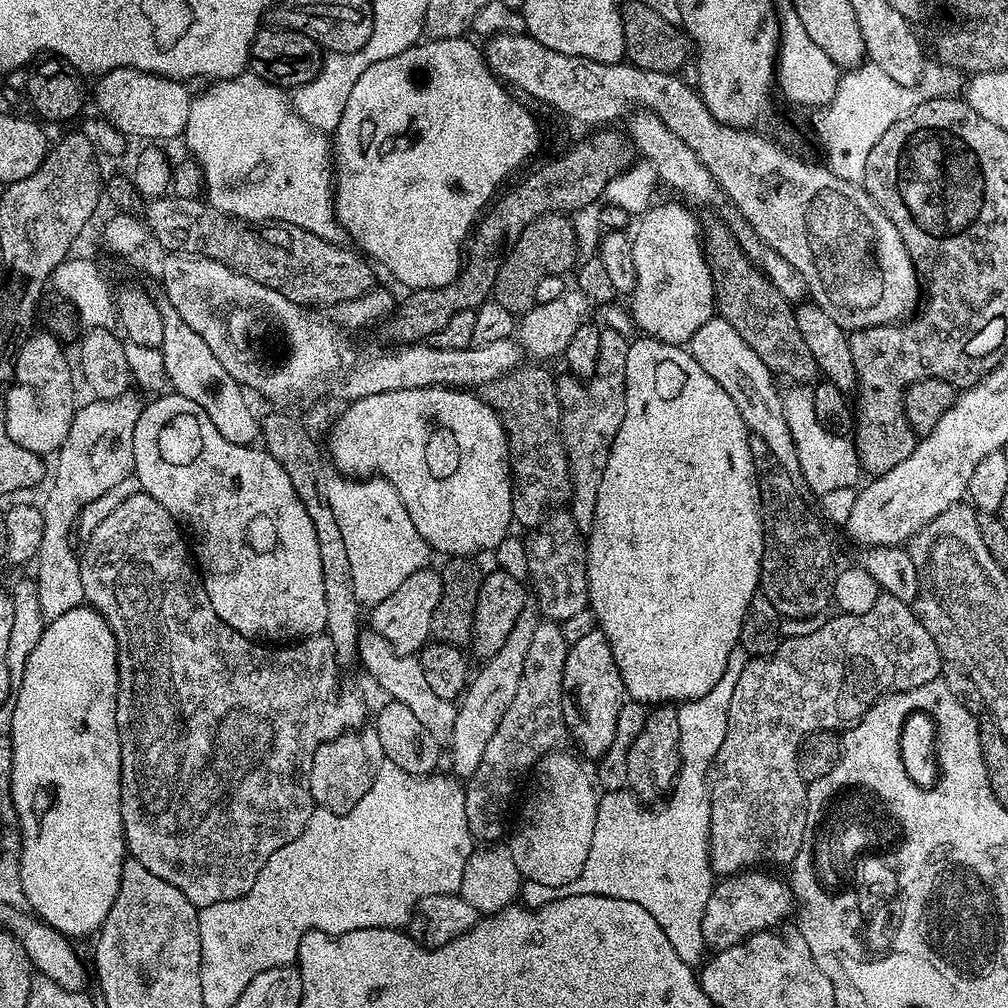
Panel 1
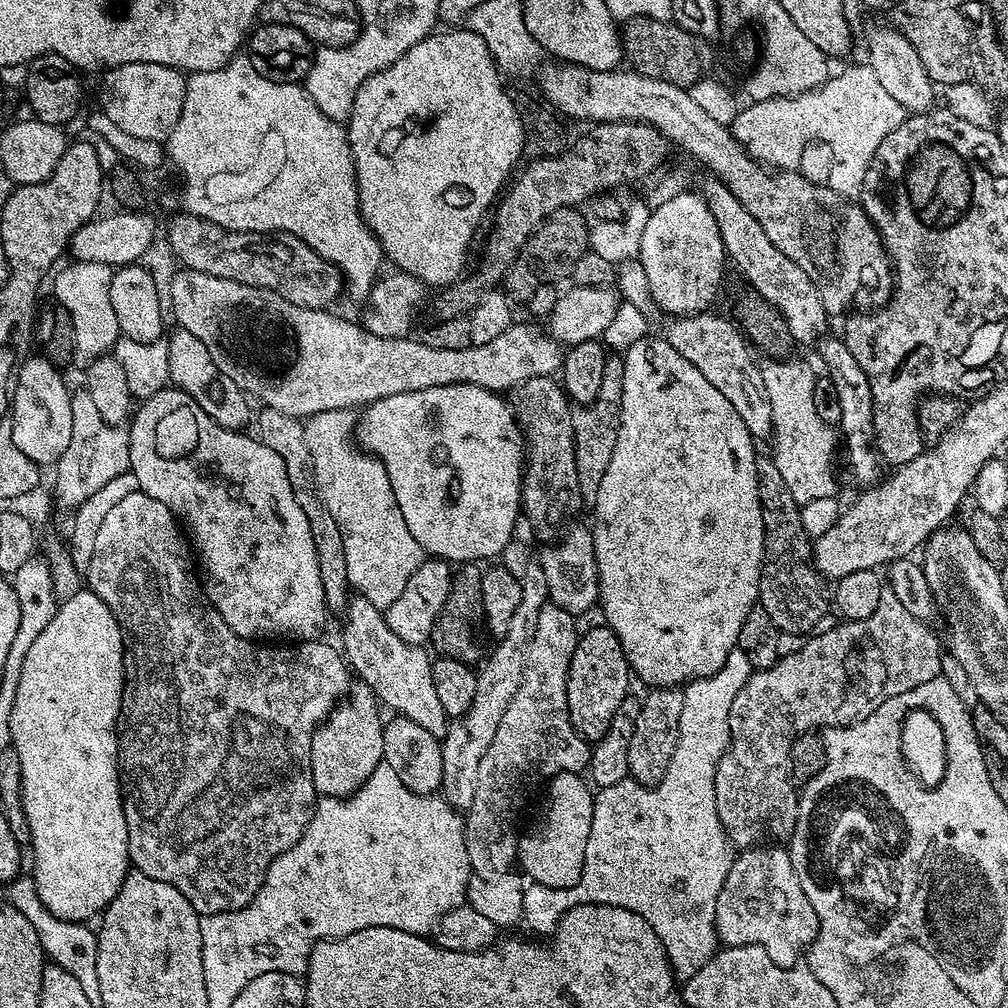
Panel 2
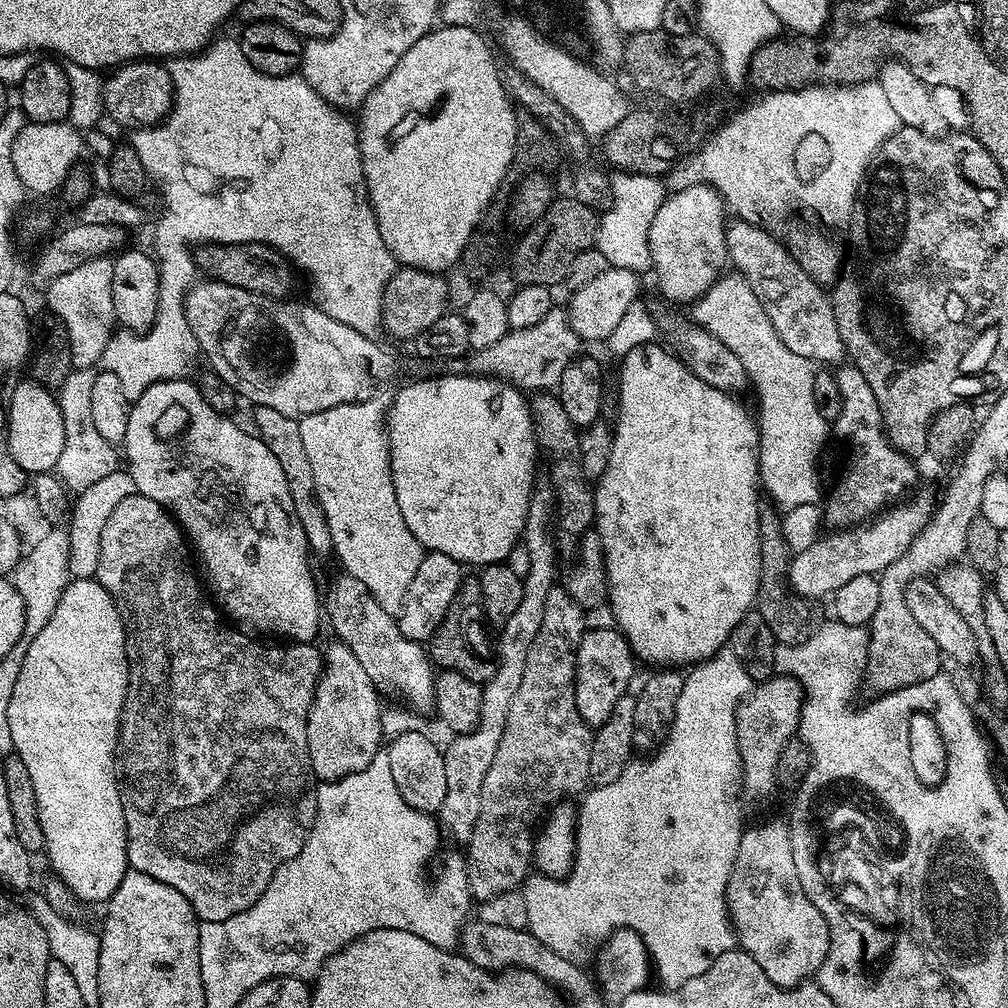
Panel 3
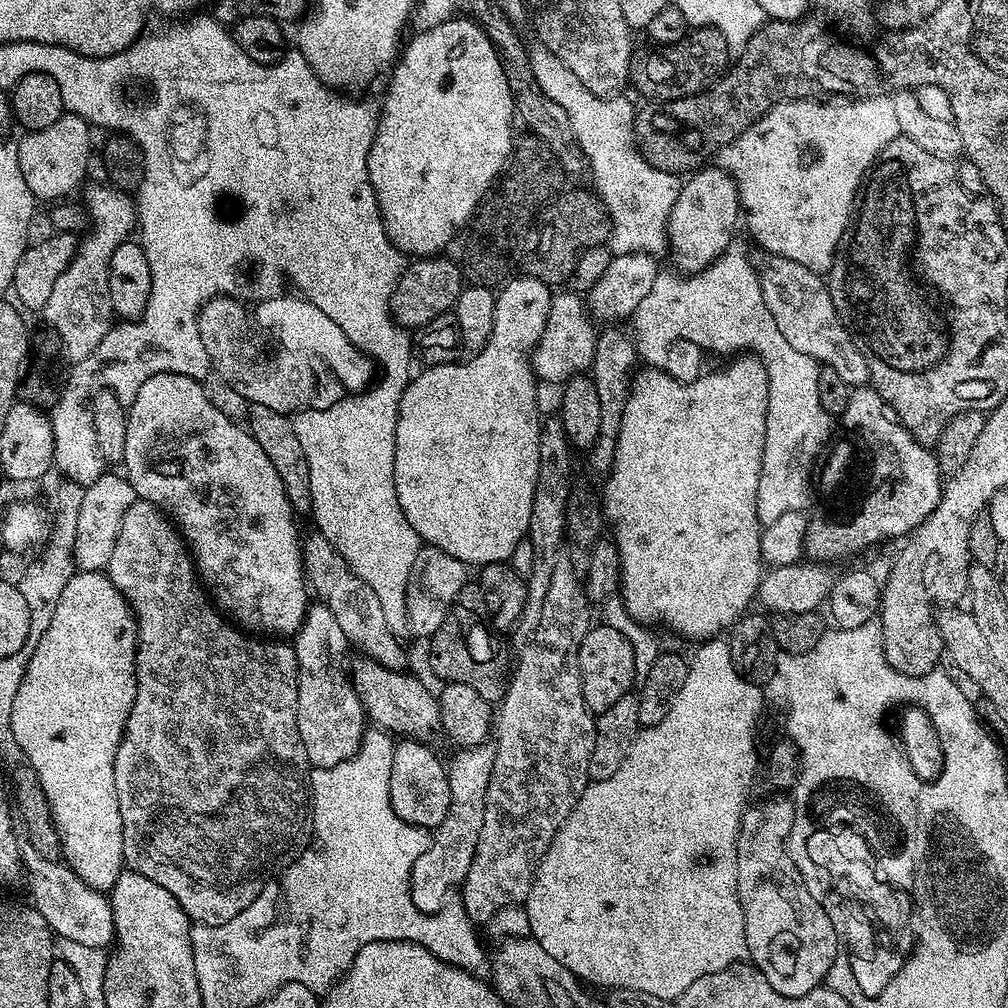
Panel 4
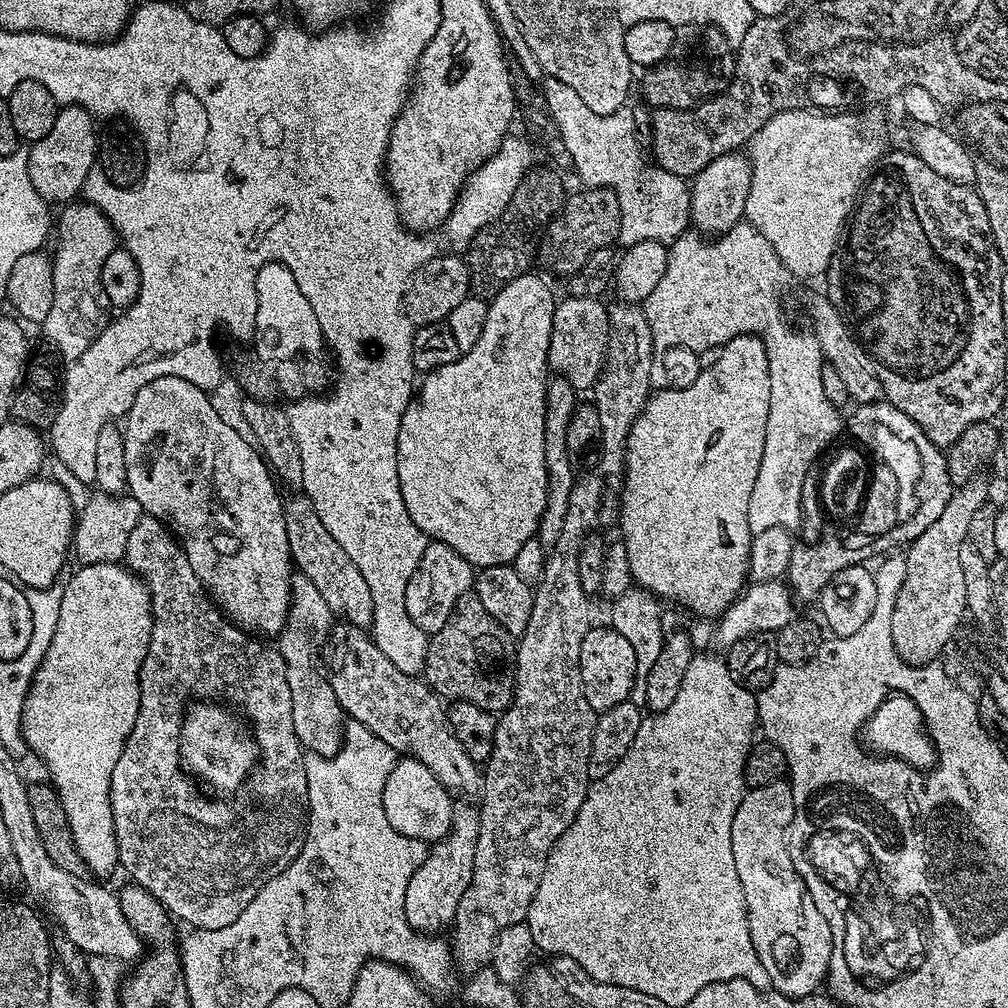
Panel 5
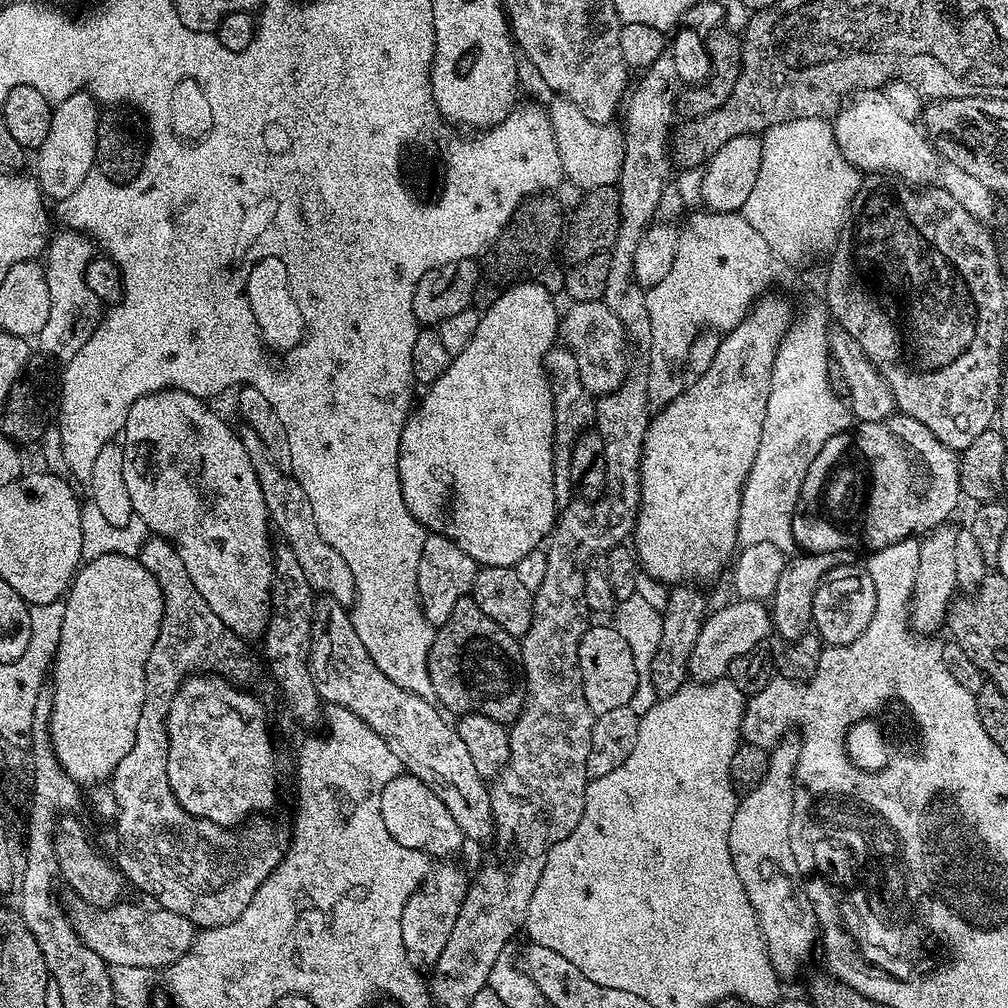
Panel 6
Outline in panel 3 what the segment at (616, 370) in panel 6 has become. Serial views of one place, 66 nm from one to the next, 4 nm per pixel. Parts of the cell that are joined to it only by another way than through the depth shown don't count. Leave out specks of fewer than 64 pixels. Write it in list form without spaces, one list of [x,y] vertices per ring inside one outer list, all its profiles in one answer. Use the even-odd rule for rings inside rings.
[[[554,306],[542,318],[542,322],[534,322],[534,326],[512,328],[505,336],[498,338],[494,346],[473,351],[467,359],[451,361],[450,368],[456,374],[475,374],[490,376],[509,381],[521,390],[556,390],[559,389],[562,374],[566,374],[566,366],[581,355],[582,341],[575,330],[568,313],[563,307]]]

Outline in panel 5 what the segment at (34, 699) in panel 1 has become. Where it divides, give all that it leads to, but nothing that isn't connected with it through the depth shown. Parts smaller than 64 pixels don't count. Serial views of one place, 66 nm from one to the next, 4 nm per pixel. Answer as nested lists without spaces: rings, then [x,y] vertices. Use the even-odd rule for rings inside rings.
[[[123,563],[86,565],[77,567],[76,570],[77,572],[64,584],[62,610],[58,610],[58,626],[54,630],[54,638],[50,638],[50,650],[46,650],[46,658],[42,658],[32,679],[32,685],[24,703],[22,726],[24,727],[24,741],[28,743],[28,747],[33,753],[37,752],[40,755],[41,762],[48,767],[48,772],[52,775],[50,783],[62,802],[62,810],[68,819],[74,846],[78,846],[78,854],[84,859],[85,869],[89,873],[93,872],[93,874],[91,873],[93,877],[104,878],[100,876],[108,876],[112,871],[117,871],[120,862],[116,835],[114,834],[112,803],[110,802],[110,778],[114,774],[114,765],[118,763],[118,758],[122,758],[126,738],[130,738],[130,730],[134,730],[134,718],[138,718],[140,671],[142,662],[146,658],[146,650],[150,646],[150,634],[152,633],[152,599],[143,580],[135,572],[125,567]]]

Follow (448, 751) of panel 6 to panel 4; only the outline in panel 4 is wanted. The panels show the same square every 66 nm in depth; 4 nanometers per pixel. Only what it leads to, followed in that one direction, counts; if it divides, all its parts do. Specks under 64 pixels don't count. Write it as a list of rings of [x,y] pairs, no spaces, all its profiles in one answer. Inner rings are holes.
[[[353,659],[350,664],[352,687],[360,696],[367,719],[371,723],[373,720],[377,729],[400,738],[428,738],[424,736],[437,731],[440,723],[439,702],[433,690],[431,692],[422,681],[407,676],[407,671],[387,668],[377,660],[359,659]]]

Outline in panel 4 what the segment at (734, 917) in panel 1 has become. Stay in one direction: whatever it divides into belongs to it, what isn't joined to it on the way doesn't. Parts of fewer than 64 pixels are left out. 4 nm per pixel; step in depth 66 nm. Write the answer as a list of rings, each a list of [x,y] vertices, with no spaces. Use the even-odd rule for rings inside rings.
[[[772,794],[769,800],[756,801],[745,809],[743,820],[740,823],[738,842],[736,849],[738,850],[738,892],[740,905],[743,910],[743,920],[746,922],[746,944],[749,959],[762,975],[770,982],[770,986],[783,996],[801,996],[802,994],[810,994],[810,990],[821,987],[827,981],[828,972],[834,966],[836,956],[840,952],[841,933],[838,926],[834,922],[830,922],[830,918],[826,914],[826,910],[815,898],[810,894],[810,890],[806,890],[804,880],[800,876],[800,872],[794,866],[794,862],[788,856],[788,835],[790,834],[790,826],[794,826],[794,810],[795,803],[791,799],[788,800],[787,795]]]

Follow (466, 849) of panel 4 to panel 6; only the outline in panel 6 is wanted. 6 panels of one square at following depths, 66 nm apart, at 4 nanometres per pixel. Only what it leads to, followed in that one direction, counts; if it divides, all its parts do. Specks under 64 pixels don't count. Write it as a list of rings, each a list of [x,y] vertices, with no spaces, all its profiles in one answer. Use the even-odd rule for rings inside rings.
[[[440,862],[429,871],[423,884],[406,902],[402,910],[402,942],[404,955],[409,965],[420,970],[431,969],[438,962],[446,942],[450,942],[450,930],[454,930],[454,922],[458,922],[458,910],[462,910],[462,902],[468,893],[470,876],[467,876],[456,862]]]

